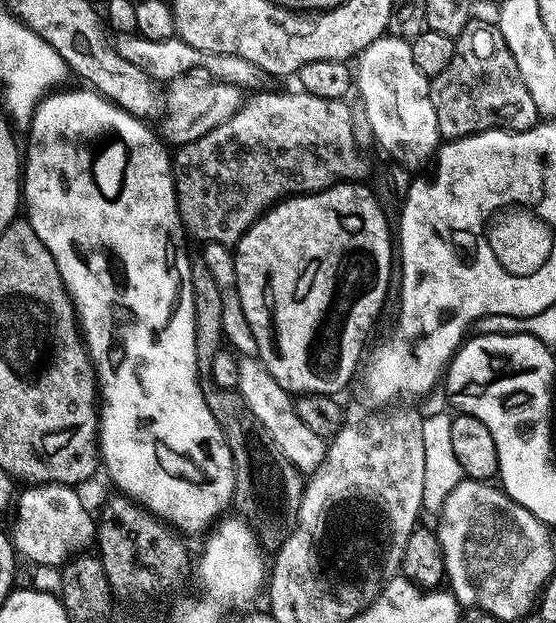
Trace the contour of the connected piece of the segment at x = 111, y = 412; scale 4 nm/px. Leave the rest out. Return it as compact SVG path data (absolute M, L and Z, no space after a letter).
M57 90L41 100L40 105L36 107L36 113L32 119L32 125L26 129L28 136L28 148L26 144L26 155L22 160L22 204L28 213L26 219L28 225L34 230L34 234L38 234L38 238L42 238L42 242L46 246L46 250L50 250L50 254L54 254L54 262L58 266L58 274L62 274L62 282L66 286L69 296L72 297L72 304L76 307L76 319L80 325L80 331L84 337L84 345L88 347L88 356L92 359L92 366L96 369L96 383L98 385L98 456L102 461L102 468L108 471L108 476L117 484L119 491L129 500L136 501L145 511L151 513L157 520L164 521L165 524L173 529L184 532L200 532L211 529L225 515L224 512L233 503L232 495L236 489L236 467L232 461L232 451L228 445L228 439L224 437L224 430L218 426L218 422L214 418L214 414L210 414L210 406L206 402L206 398L200 389L200 375L198 374L198 366L196 365L196 355L194 354L194 338L196 337L196 319L194 318L194 290L192 289L192 260L188 256L188 248L184 245L186 241L186 229L182 221L180 221L180 211L176 205L176 182L172 179L172 161L169 149L166 147L165 141L161 139L155 131L152 132L147 128L145 121L137 116L132 116L124 108L120 108L112 100L100 95L95 90L85 90L86 92L64 92L65 90Z

